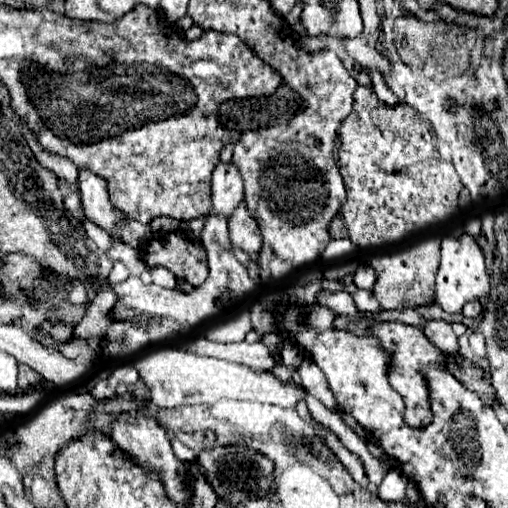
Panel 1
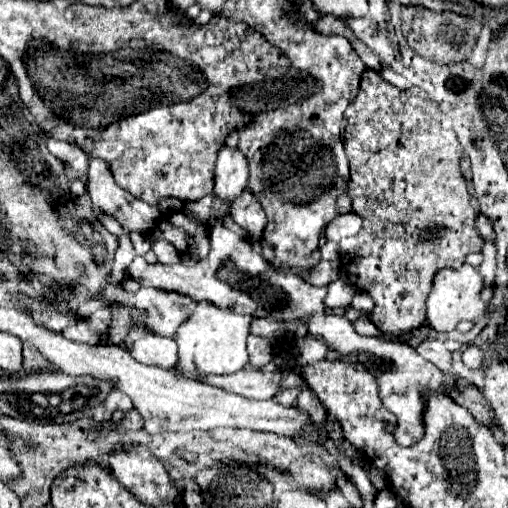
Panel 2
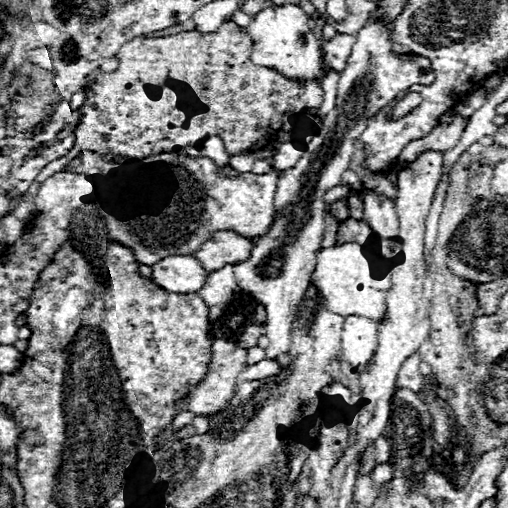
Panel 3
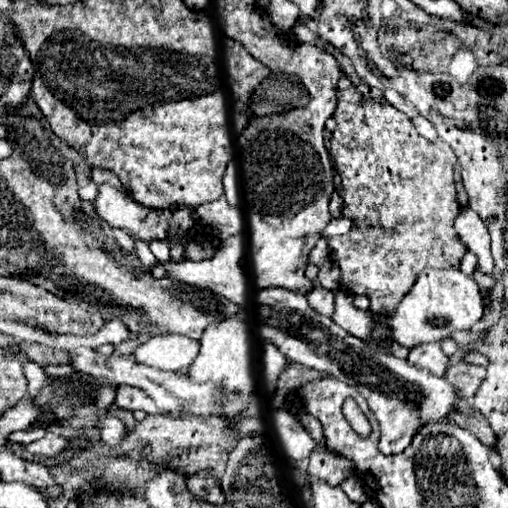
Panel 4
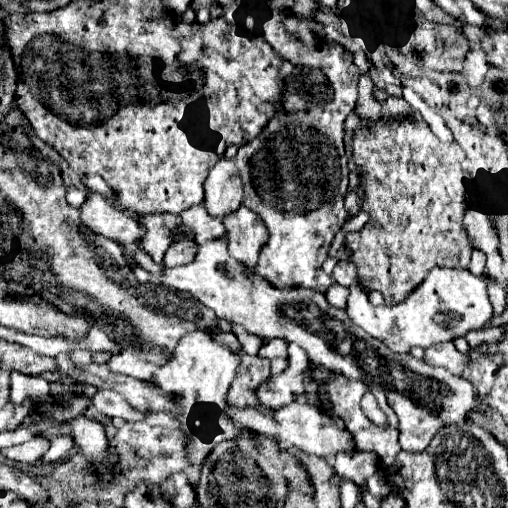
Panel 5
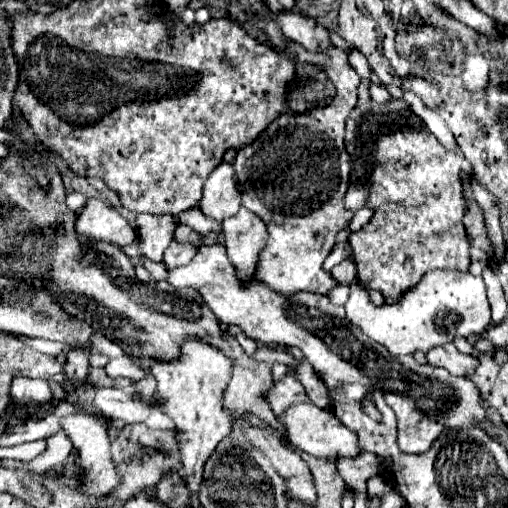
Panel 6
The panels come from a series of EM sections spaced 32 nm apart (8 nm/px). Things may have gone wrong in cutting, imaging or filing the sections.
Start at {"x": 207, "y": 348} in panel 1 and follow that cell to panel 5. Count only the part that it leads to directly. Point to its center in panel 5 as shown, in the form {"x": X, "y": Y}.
{"x": 282, "y": 390}

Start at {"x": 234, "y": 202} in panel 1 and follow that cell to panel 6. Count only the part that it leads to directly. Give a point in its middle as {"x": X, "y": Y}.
{"x": 221, "y": 198}

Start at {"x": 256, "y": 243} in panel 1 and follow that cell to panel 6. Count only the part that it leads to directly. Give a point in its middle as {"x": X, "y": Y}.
{"x": 245, "y": 236}

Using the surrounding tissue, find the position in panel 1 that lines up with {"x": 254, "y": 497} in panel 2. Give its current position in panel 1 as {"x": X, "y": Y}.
{"x": 259, "y": 474}

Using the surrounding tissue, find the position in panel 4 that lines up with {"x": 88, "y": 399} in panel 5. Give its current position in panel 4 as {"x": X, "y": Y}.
{"x": 109, "y": 394}

